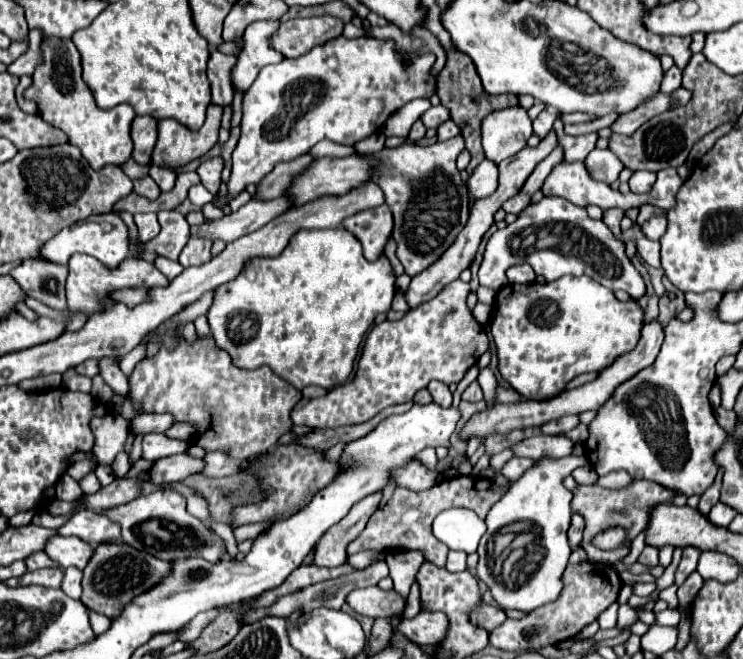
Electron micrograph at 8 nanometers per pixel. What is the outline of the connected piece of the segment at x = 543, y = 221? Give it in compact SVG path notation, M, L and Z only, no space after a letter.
M543 196L539 202L531 202L517 214L513 224L499 228L489 238L485 258L479 268L479 284L497 292L505 286L505 270L523 262L531 264L535 274L545 280L557 280L563 274L585 274L613 292L625 290L633 300L645 294L641 274L625 256L625 244L613 236L603 220L589 218L585 208L575 208L575 204L569 204L569 200L559 196Z

